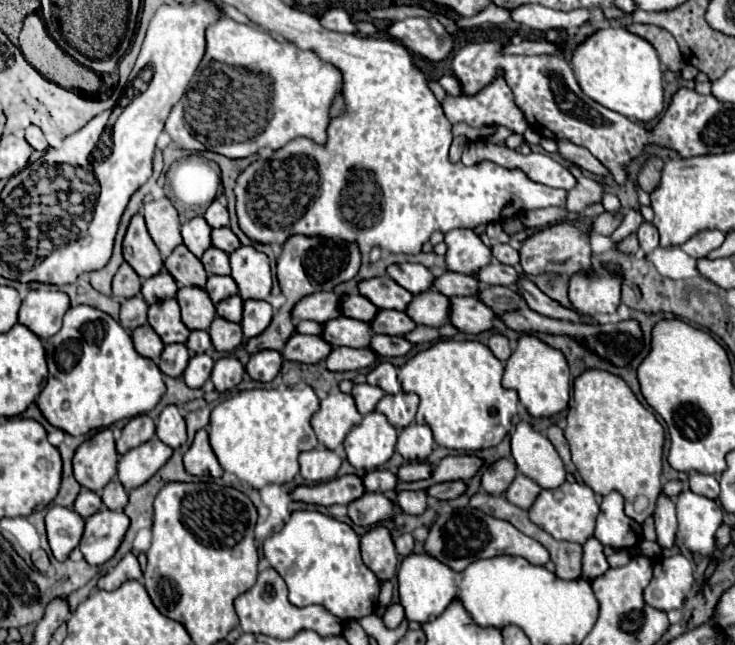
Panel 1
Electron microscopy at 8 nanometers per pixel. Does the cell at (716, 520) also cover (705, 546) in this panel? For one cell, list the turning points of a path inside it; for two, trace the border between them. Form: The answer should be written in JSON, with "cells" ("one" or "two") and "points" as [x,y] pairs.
{"cells":"one","points":[[705,545]]}

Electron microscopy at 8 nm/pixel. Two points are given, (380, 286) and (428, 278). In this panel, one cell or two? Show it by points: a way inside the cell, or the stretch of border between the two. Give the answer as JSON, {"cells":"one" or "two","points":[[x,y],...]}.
{"cells":"two","points":[[387,276],[390,276],[398,285],[404,286],[404,289],[415,295]]}

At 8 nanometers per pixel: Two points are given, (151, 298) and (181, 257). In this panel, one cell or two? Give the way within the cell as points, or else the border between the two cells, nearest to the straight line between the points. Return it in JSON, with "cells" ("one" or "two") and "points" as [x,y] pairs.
{"cells":"two","points":[[163,268],[166,268],[168,270],[168,273],[172,275],[173,280],[177,281],[179,288]]}

